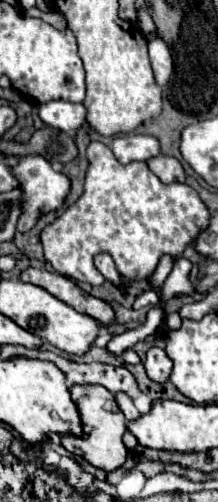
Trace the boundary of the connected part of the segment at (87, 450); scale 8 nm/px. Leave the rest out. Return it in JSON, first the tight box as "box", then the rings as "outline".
{"box":[60,384,128,470],"outline":[[[88,384],[88,386],[72,386],[70,388],[72,402],[76,402],[80,422],[84,422],[84,438],[76,438],[74,434],[62,434],[60,442],[62,446],[84,460],[88,460],[92,466],[102,468],[102,470],[116,470],[126,462],[128,448],[122,442],[122,436],[126,432],[126,418],[122,410],[116,404],[116,398],[112,392],[108,392],[100,384]]]}

